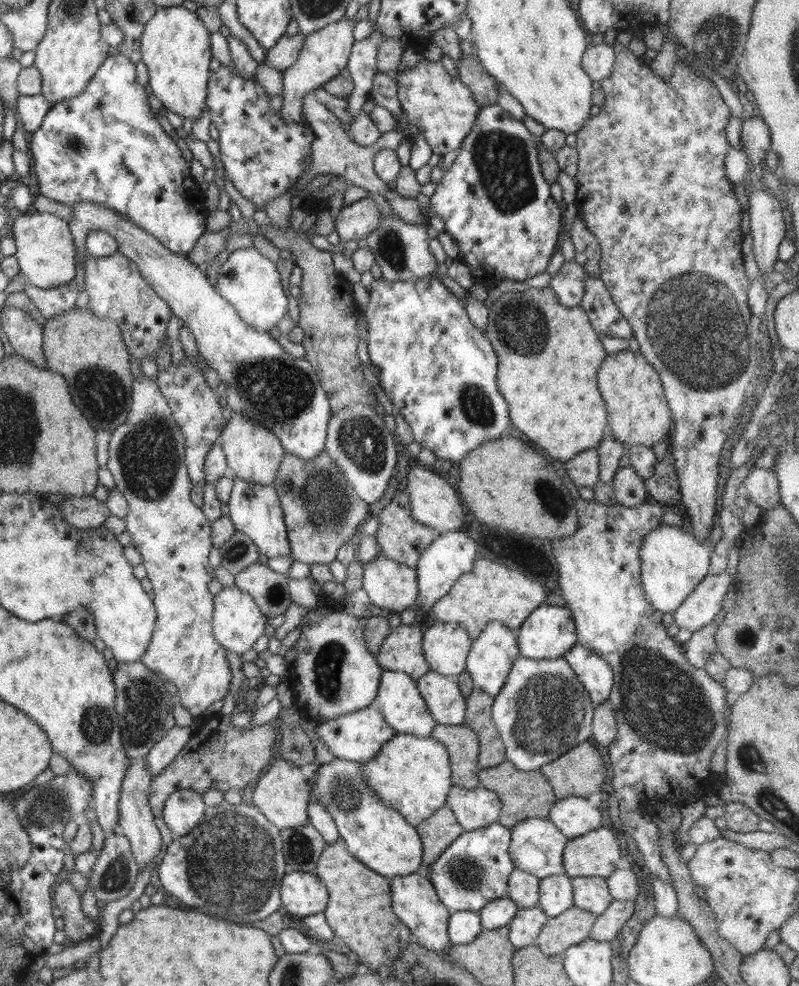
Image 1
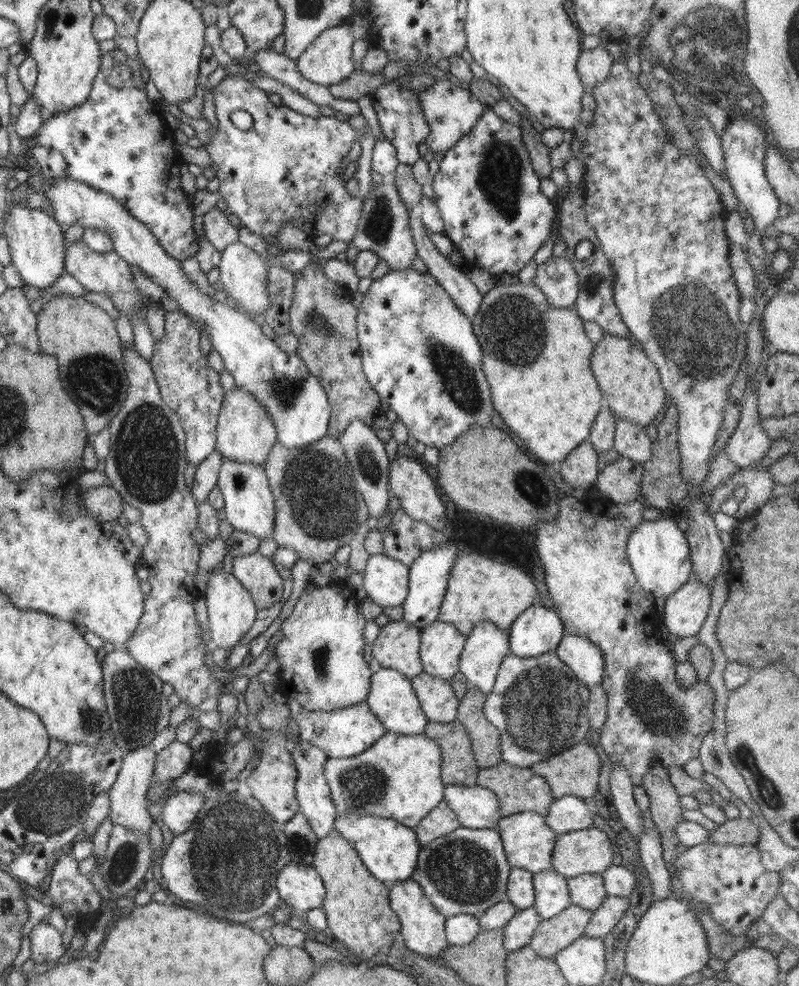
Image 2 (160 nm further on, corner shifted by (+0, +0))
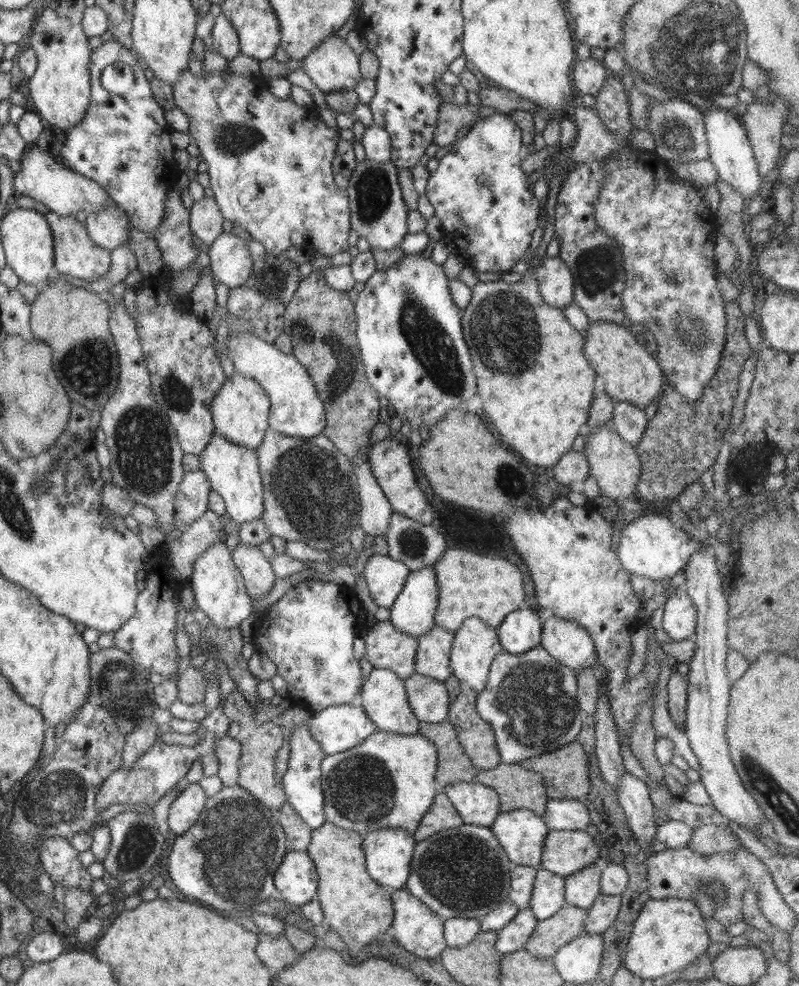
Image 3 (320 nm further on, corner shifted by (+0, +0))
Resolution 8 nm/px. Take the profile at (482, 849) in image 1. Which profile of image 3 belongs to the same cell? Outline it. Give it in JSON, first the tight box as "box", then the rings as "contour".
{"box":[405,823,514,921],"contour":[[[463,823],[462,826],[441,830],[416,842],[410,876],[405,888],[444,921],[450,918],[470,918],[480,921],[498,905],[508,902],[511,869],[514,866],[490,827]]]}

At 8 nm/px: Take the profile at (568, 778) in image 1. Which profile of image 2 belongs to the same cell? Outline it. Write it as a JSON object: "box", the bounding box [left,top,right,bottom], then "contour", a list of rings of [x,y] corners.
{"box":[529,740,600,799],"contour":[[[586,740],[571,746],[560,754],[551,756],[549,759],[530,765],[529,769],[546,779],[554,798],[576,795],[578,798],[585,799],[593,797],[598,790],[600,767],[600,757],[591,743]]]}

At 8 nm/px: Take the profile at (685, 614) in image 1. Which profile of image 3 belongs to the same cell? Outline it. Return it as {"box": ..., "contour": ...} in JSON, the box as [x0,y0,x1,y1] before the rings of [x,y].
{"box":[663,588,697,641],"contour":[[[679,588],[664,604],[663,630],[674,641],[693,638],[697,614],[688,594],[683,588]]]}

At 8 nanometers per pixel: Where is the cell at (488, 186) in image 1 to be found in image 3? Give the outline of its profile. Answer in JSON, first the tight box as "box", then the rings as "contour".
{"box":[426,114,540,274],"contour":[[[494,114],[487,118],[479,119],[476,124],[471,126],[471,130],[463,138],[455,140],[453,150],[450,150],[442,160],[439,160],[438,167],[429,174],[427,182],[426,196],[434,206],[435,216],[439,219],[442,234],[446,240],[454,246],[454,253],[461,255],[464,263],[468,264],[472,269],[484,272],[493,272],[501,274],[503,271],[511,271],[512,267],[516,265],[519,260],[524,259],[529,251],[532,233],[538,228],[538,218],[540,217],[540,201],[534,197],[534,192],[530,190],[529,178],[526,177],[521,168],[521,161],[523,157],[524,146],[521,140],[521,130],[518,124],[509,116],[509,114]]]}

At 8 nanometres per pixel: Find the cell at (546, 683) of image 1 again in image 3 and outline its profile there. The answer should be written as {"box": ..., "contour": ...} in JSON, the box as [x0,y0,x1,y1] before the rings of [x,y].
{"box":[475,646,586,763],"contour":[[[541,646],[524,654],[512,655],[502,651],[494,658],[489,669],[487,685],[477,693],[475,707],[478,716],[492,728],[502,763],[519,763],[530,757],[556,751],[577,740],[586,715],[577,701],[575,673],[576,671],[555,660]]]}

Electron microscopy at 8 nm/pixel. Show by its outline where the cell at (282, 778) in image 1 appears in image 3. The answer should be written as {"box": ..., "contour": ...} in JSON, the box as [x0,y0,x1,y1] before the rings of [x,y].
{"box":[237,721,287,814],"contour":[[[277,721],[264,722],[254,730],[241,744],[241,757],[237,784],[257,798],[264,806],[272,809],[275,814],[287,801],[286,793],[280,782],[275,780],[276,765],[275,755],[280,747],[285,744],[285,734]]]}

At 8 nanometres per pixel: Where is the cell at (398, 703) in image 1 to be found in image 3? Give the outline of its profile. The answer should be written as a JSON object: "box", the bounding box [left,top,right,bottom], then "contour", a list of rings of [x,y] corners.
{"box":[358,668,420,735],"contour":[[[374,668],[363,683],[362,691],[358,694],[358,702],[368,714],[368,719],[377,727],[377,731],[388,731],[401,735],[418,734],[420,721],[410,708],[404,679],[391,670]]]}

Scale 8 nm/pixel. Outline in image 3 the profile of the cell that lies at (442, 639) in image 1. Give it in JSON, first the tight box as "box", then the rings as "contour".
{"box":[415,626,454,682],"contour":[[[434,626],[426,634],[417,637],[415,672],[444,682],[450,675],[450,650],[454,633]]]}

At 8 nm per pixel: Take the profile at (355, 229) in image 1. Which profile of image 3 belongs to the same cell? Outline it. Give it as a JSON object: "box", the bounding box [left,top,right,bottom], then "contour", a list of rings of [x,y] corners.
{"box":[171,69,351,258],"contour":[[[186,69],[183,75],[171,86],[173,88],[173,99],[175,106],[182,110],[188,116],[189,121],[189,136],[191,141],[198,145],[202,160],[208,165],[207,174],[210,177],[210,187],[214,192],[213,199],[219,206],[223,217],[230,222],[236,222],[246,230],[249,237],[258,239],[266,253],[272,257],[284,255],[288,248],[296,246],[302,249],[310,258],[313,256],[322,256],[332,258],[334,255],[347,251],[349,249],[348,238],[351,229],[351,216],[349,211],[349,198],[347,190],[344,190],[336,185],[334,181],[334,173],[332,173],[332,159],[336,156],[336,146],[338,140],[341,139],[339,131],[330,129],[330,126],[324,125],[322,121],[309,115],[308,107],[297,106],[292,98],[281,99],[268,91],[268,80],[250,80],[243,76],[236,76],[228,71],[208,71],[198,77],[190,73],[190,69]]]}

